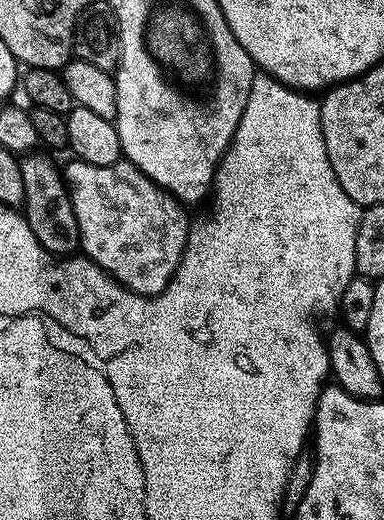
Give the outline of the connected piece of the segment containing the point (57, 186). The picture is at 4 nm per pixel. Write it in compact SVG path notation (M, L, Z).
M29 154L20 160L24 191L22 215L28 221L34 238L38 238L38 242L45 250L57 258L68 258L75 253L72 251L80 248L78 218L74 218L74 206L68 197L68 188L64 185L58 164L56 168L54 161L40 155Z

